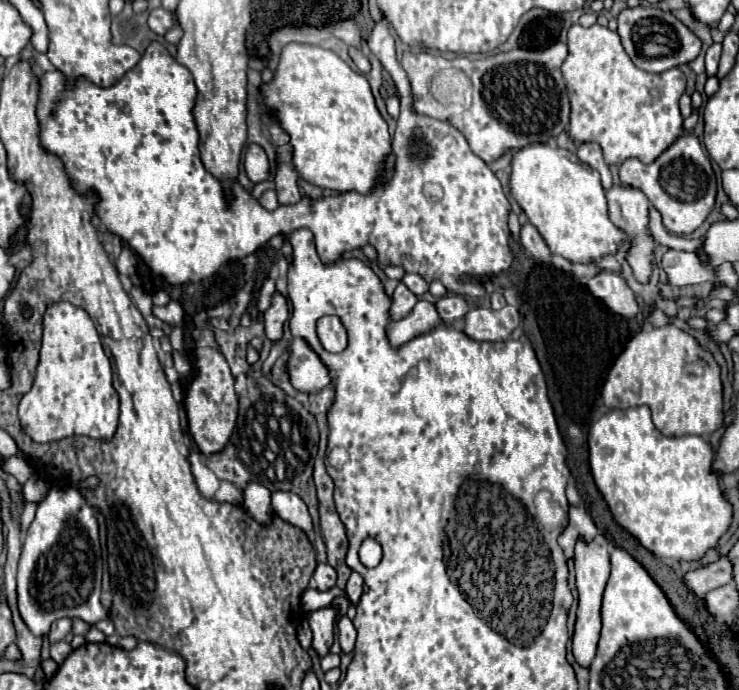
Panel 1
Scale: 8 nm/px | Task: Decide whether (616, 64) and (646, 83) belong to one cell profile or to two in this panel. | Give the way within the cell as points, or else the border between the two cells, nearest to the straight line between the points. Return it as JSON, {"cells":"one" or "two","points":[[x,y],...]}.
{"cells":"one","points":[[630,77]]}

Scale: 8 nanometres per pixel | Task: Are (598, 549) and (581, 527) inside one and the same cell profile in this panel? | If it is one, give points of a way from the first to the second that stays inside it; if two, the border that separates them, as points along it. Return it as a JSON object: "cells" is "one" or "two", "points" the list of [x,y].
{"cells":"two","points":[[574,560],[575,546],[578,544],[578,541],[584,540],[586,543],[590,543],[599,532]]}

